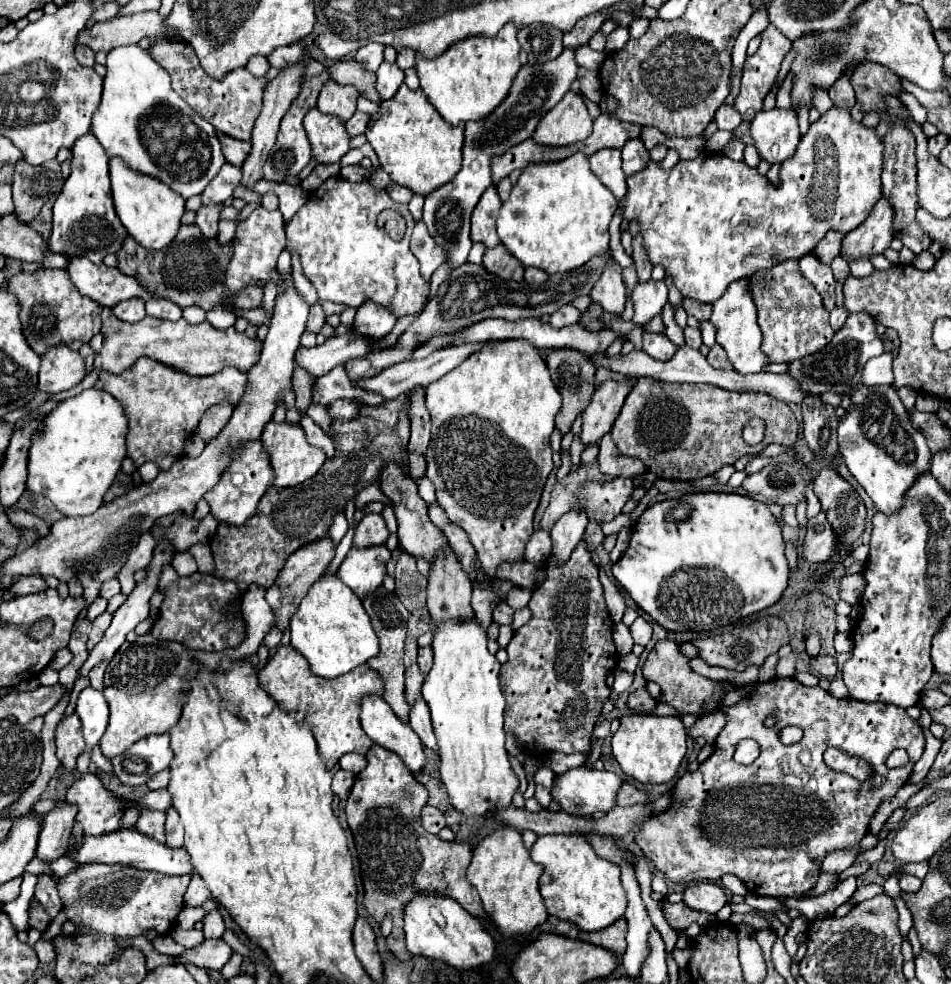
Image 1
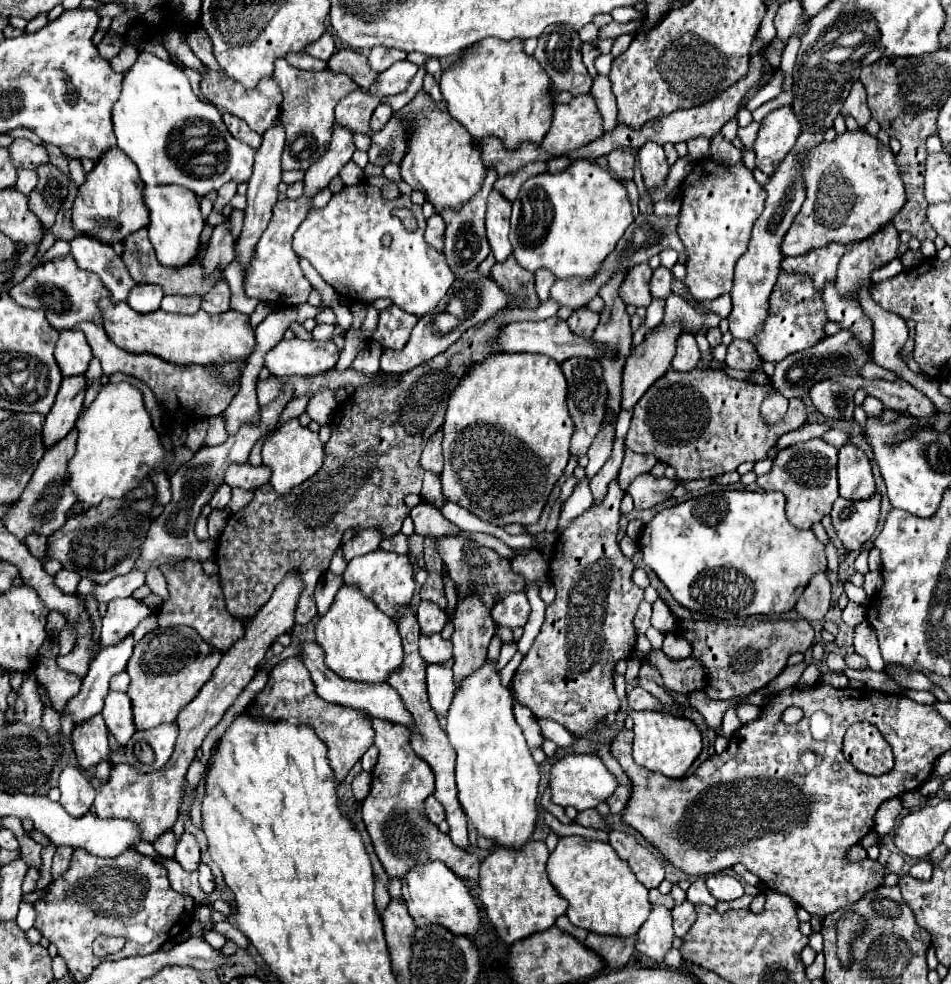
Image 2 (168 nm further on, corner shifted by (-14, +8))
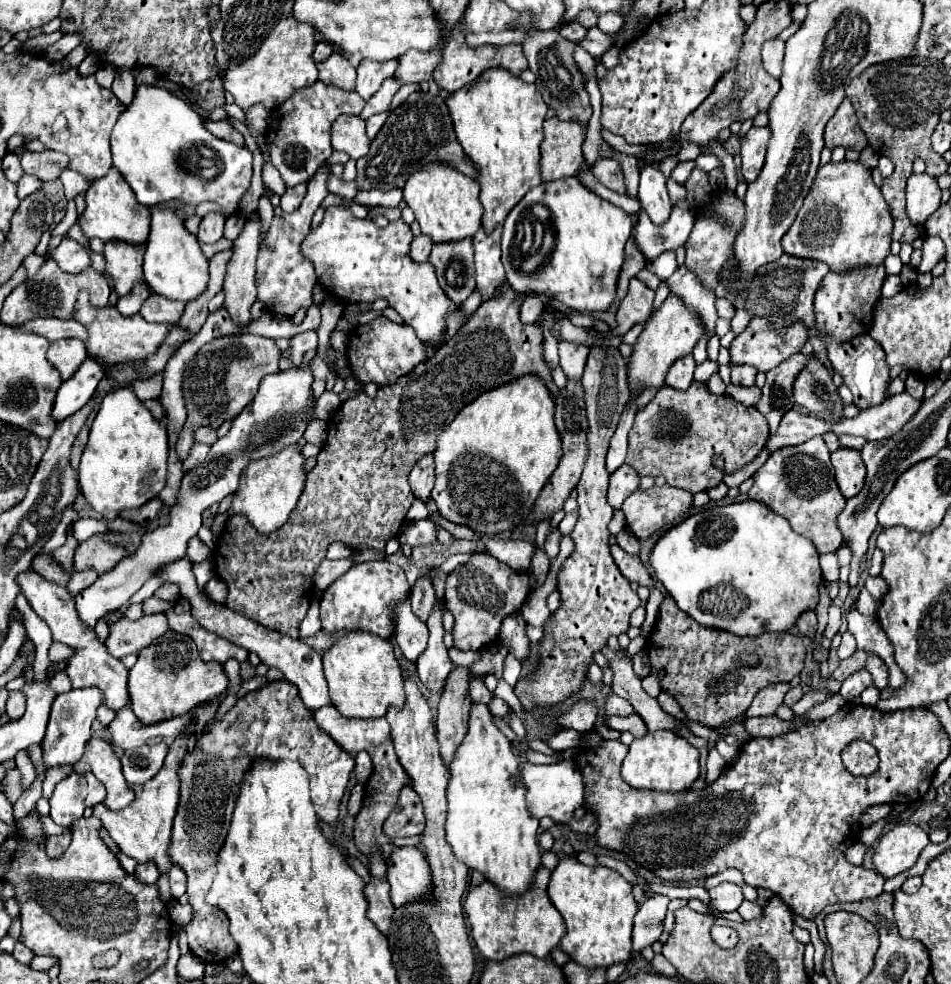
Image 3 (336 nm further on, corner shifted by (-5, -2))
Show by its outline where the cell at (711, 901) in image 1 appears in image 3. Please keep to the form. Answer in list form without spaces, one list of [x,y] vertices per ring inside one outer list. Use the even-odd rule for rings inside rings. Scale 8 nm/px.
[[[720,883],[718,887],[710,889],[708,893],[712,899],[712,905],[718,911],[736,911],[738,905],[744,901],[742,887],[736,883]]]

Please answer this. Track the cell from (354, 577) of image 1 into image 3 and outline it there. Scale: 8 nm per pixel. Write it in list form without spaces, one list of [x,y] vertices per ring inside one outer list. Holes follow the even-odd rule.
[[[368,561],[352,565],[342,577],[338,577],[322,595],[320,601],[320,621],[326,635],[338,631],[366,631],[380,635],[384,639],[394,633],[394,611],[390,609],[392,601],[404,599],[410,591],[404,569],[388,561]]]

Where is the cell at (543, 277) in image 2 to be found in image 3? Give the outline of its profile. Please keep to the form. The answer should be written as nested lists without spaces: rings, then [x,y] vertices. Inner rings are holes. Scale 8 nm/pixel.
[[[536,295],[526,297],[524,303],[522,303],[522,307],[520,307],[520,321],[522,321],[524,325],[528,325],[528,323],[536,323],[536,321],[538,321],[538,315],[540,315],[542,309],[544,309],[544,303],[542,303]]]

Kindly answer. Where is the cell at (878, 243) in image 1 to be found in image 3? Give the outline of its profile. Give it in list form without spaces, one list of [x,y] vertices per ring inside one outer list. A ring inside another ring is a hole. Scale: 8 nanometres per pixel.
[[[862,267],[858,271],[842,273],[828,273],[814,297],[814,313],[816,313],[816,329],[818,335],[824,339],[826,335],[834,337],[836,343],[848,343],[850,339],[864,335],[870,331],[870,323],[874,319],[874,307],[882,297],[880,289],[886,279],[884,267]]]

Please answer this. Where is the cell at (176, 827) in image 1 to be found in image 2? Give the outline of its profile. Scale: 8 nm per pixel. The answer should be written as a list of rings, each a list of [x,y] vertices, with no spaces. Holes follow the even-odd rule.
[[[185,831],[181,835],[175,851],[175,861],[187,871],[195,871],[199,867],[199,843],[193,833]]]

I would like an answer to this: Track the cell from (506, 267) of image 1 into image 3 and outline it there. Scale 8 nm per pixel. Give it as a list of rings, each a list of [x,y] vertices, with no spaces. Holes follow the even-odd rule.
[[[506,283],[500,297],[484,301],[454,339],[446,341],[430,359],[398,379],[398,383],[380,387],[374,401],[366,393],[360,393],[358,397],[342,403],[342,407],[328,421],[328,439],[318,455],[316,467],[308,473],[296,509],[282,529],[262,535],[254,531],[254,527],[242,515],[228,519],[214,551],[216,573],[228,585],[226,607],[236,613],[244,613],[264,627],[298,639],[298,625],[306,617],[310,597],[314,593],[314,571],[326,559],[328,545],[342,541],[354,551],[382,551],[388,539],[396,537],[404,527],[406,513],[414,501],[414,493],[408,485],[408,473],[422,455],[436,451],[436,437],[440,431],[450,425],[458,411],[462,411],[466,403],[472,403],[478,395],[512,383],[528,373],[544,381],[544,385],[552,391],[552,399],[558,397],[560,389],[554,385],[550,367],[546,367],[546,361],[542,359],[542,331],[538,325],[520,323],[520,293],[512,291]]]

